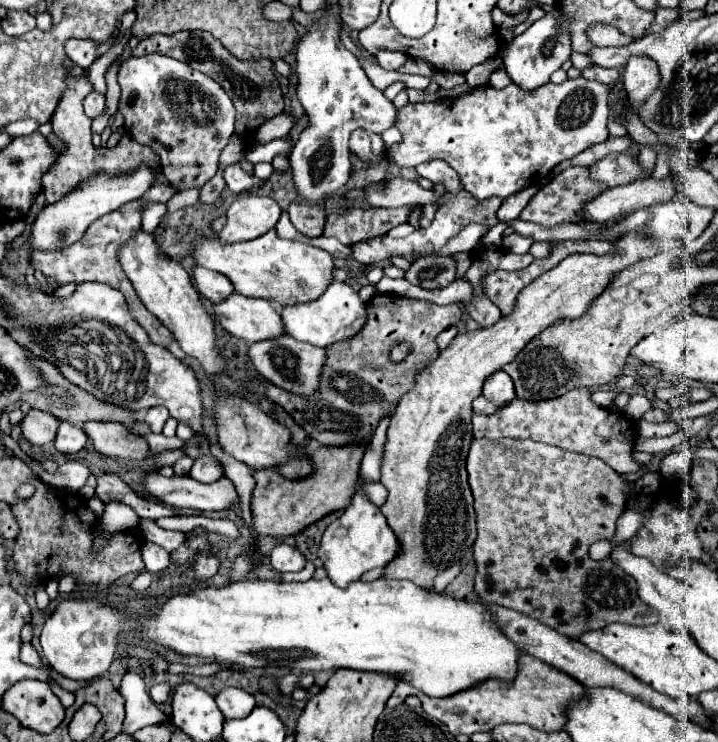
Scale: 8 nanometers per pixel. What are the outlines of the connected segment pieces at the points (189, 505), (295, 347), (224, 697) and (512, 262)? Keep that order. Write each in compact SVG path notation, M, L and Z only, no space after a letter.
M150 472L142 478L142 484L150 498L176 510L224 510L238 502L234 484L228 478L200 484L190 476L166 478L158 472Z
M282 334L272 340L260 340L256 344L250 344L248 358L250 358L252 366L272 384L276 384L284 390L308 396L318 388L318 376L320 376L320 368L322 368L324 360L326 360L326 354L324 354L324 348L316 348L312 344L294 340L288 334Z
M224 688L216 694L214 700L226 718L244 718L256 706L254 696L240 688Z
M520 254L520 256L514 256L514 258L504 258L504 270L520 270L520 268L526 268L530 262L532 262L530 254Z

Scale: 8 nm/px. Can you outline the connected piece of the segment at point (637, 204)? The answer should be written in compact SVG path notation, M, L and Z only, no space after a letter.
M672 174L662 180L638 180L636 184L624 184L600 192L584 204L582 214L586 220L592 222L608 222L614 218L622 218L636 208L648 208L660 202L668 202L676 194L678 182Z

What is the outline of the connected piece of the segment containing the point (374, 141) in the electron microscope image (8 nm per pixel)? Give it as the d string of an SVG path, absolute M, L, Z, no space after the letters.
M358 128L350 136L350 152L356 154L358 158L362 158L362 160L376 162L384 156L384 142L378 134L368 132L364 128Z

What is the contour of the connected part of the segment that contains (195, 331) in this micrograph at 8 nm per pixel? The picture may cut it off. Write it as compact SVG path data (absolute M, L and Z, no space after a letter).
M138 230L130 240L126 240L118 248L118 258L122 264L122 270L130 278L136 294L144 302L144 306L162 320L164 326L172 328L180 348L192 356L198 358L206 374L218 374L224 370L224 358L218 354L218 348L214 344L214 318L204 308L204 302L200 300L200 294L194 290L192 280L184 266L176 262L170 256L162 254L162 248L152 232Z

